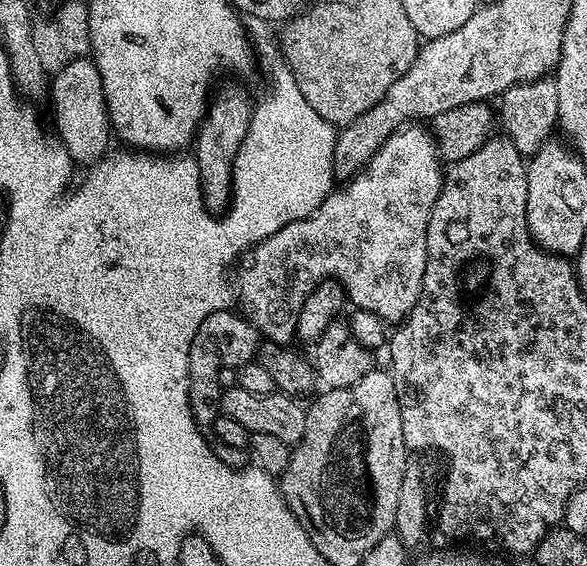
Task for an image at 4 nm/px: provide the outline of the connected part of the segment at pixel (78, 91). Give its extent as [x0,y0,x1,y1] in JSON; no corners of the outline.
[51,56,111,164]

